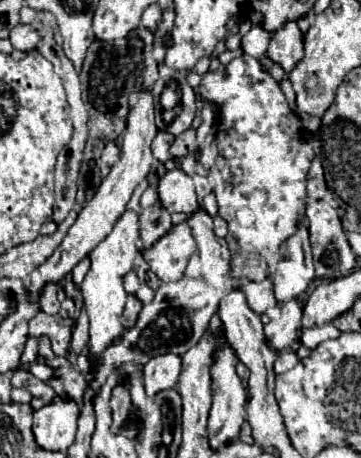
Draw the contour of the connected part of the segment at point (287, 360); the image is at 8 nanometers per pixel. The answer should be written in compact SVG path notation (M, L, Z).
M284 349L284 351L282 351L282 357L280 357L278 363L276 363L278 375L282 375L282 373L294 369L294 367L298 365L298 361L300 361L300 359L298 359L298 355L296 355L292 349Z

